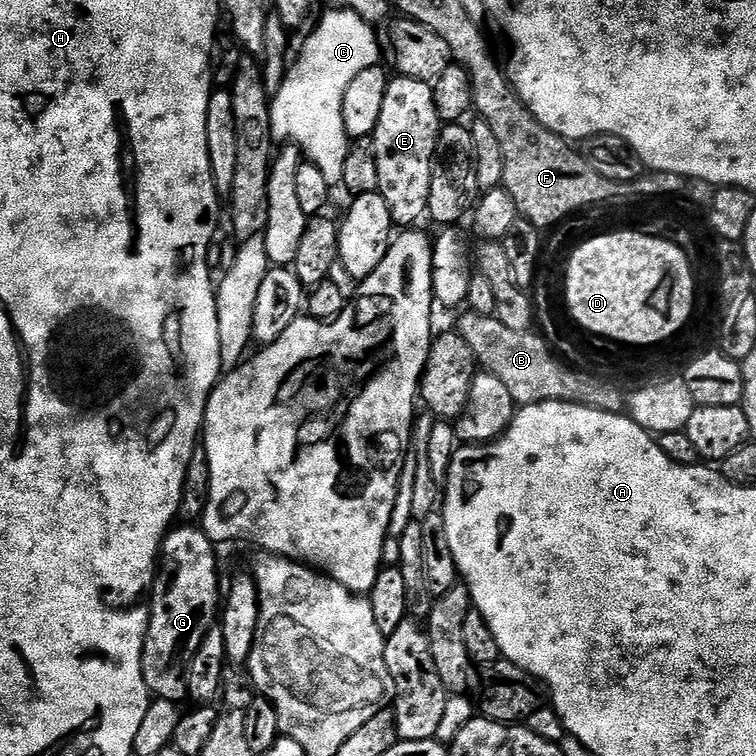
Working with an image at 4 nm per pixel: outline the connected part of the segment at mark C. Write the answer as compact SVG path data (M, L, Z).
M345 7L324 14L316 29L305 38L300 60L291 61L282 86L271 97L272 138L297 144L303 159L322 170L328 185L340 186L342 166L346 166L350 147L350 137L342 122L342 98L346 98L346 86L354 82L356 75L381 63L382 53L377 29L358 18L358 14Z

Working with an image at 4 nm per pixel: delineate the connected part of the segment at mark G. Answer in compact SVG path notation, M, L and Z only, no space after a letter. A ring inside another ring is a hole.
M200 526L173 527L164 537L162 551L158 557L162 567L158 572L158 579L150 589L152 604L148 613L148 633L142 650L142 674L153 697L162 700L180 702L188 696L188 682L186 673L188 663L194 658L198 646L206 638L211 628L217 627L218 617L222 612L222 588L220 592L220 572L216 569L217 549L212 539Z

